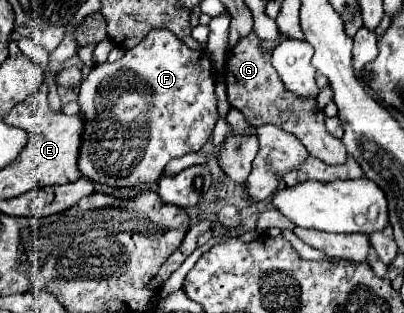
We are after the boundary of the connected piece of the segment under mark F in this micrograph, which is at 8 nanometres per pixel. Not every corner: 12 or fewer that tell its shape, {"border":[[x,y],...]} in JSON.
{"border":[[149,31],[81,83],[77,167],[143,187],[219,119],[215,71]]}

